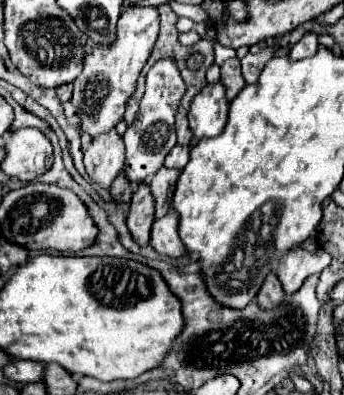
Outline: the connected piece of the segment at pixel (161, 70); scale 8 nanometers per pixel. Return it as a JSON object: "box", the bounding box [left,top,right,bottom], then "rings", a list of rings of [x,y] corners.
{"box":[123,58,187,188],"rings":[[[171,58],[159,60],[149,70],[145,96],[141,100],[141,110],[139,110],[135,122],[127,128],[127,132],[123,136],[123,142],[127,148],[125,176],[133,188],[149,182],[151,176],[155,176],[155,172],[163,166],[167,152],[171,152],[171,148],[175,146],[175,142],[177,142],[175,114],[177,114],[177,108],[181,104],[181,98],[185,96],[185,90],[187,90],[187,86],[185,86],[183,78],[181,78],[181,74],[179,74],[179,70]]]}

